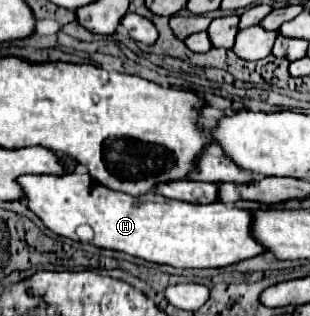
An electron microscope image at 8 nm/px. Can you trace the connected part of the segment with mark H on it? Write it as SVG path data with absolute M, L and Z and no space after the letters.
M86 170L62 176L26 174L18 178L18 184L22 186L22 202L54 234L76 240L74 230L80 224L88 224L94 230L94 246L126 252L148 262L174 268L220 268L264 252L248 234L250 212L232 204L190 204L164 198L156 192L130 196L94 182Z

